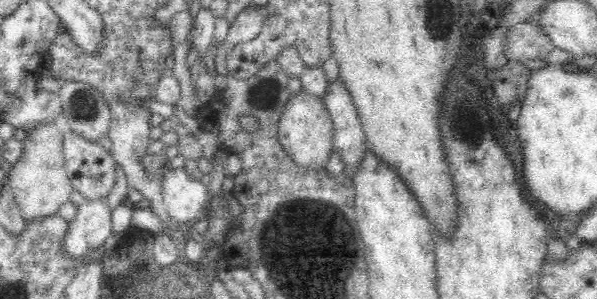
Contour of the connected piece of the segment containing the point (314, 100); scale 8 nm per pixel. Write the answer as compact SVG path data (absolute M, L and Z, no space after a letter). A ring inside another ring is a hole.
M303 89L297 94L290 94L278 125L278 140L297 163L316 169L326 165L334 153L333 136L333 120L322 98Z

